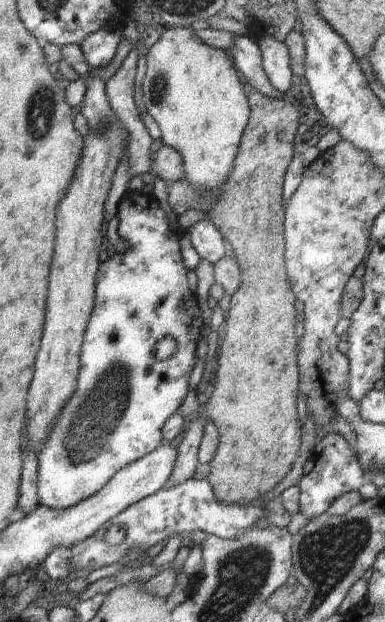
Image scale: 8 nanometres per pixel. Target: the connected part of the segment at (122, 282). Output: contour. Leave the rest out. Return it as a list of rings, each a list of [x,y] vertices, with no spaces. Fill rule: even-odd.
[[[126,191],[117,206],[116,216],[119,219],[118,233],[119,237],[129,245],[127,251],[123,253],[114,254],[104,263],[99,264],[99,271],[95,276],[95,305],[93,313],[91,313],[91,319],[89,319],[89,325],[85,329],[85,335],[83,345],[81,346],[81,367],[77,376],[77,389],[75,393],[69,397],[67,405],[63,407],[63,411],[59,413],[55,425],[51,427],[51,433],[47,435],[47,441],[41,449],[41,453],[38,455],[37,464],[37,489],[39,493],[39,503],[43,506],[50,507],[51,509],[69,509],[69,507],[76,506],[77,503],[93,497],[95,493],[99,493],[109,481],[111,477],[121,471],[123,467],[127,467],[129,463],[135,463],[138,459],[153,453],[157,447],[161,447],[161,441],[163,440],[162,429],[165,422],[171,417],[185,399],[187,393],[189,393],[189,377],[195,367],[195,351],[197,351],[198,336],[201,328],[203,327],[202,310],[197,303],[196,294],[189,290],[187,284],[187,273],[190,271],[183,265],[183,257],[181,255],[181,245],[179,245],[181,232],[178,230],[179,225],[175,223],[175,228],[169,226],[168,215],[159,207],[159,203],[152,197],[152,195],[145,195],[143,193]],[[171,335],[175,341],[177,341],[177,351],[169,357],[169,359],[163,359],[159,361],[153,353],[153,344],[155,340],[160,336]]]

